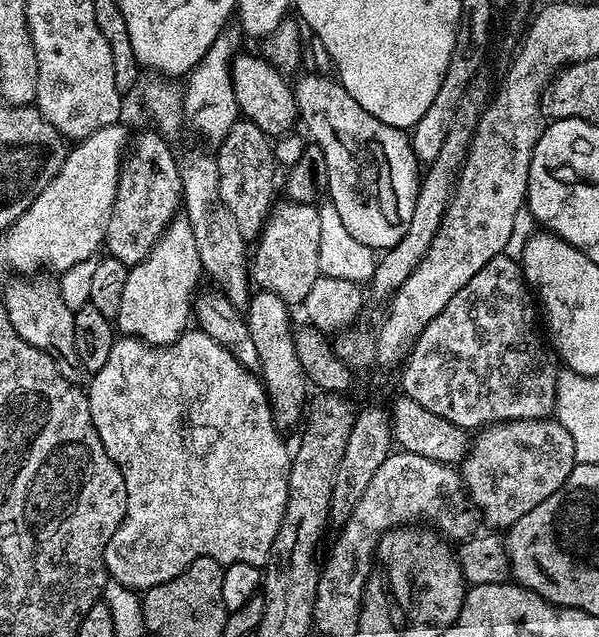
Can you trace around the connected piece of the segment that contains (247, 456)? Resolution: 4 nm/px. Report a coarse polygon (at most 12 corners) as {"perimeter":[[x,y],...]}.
{"perimeter":[[187,329],[88,386],[145,593],[262,569],[291,448],[261,378]]}

